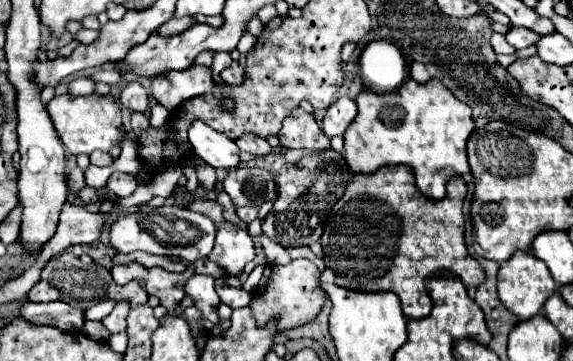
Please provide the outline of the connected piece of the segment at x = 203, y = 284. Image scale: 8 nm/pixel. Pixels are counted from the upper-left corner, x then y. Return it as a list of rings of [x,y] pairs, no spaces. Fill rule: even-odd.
[[[192,275],[186,283],[186,295],[190,295],[194,299],[194,305],[204,313],[204,317],[208,321],[212,321],[214,325],[220,323],[220,317],[218,317],[220,299],[214,291],[214,279],[212,277]]]

